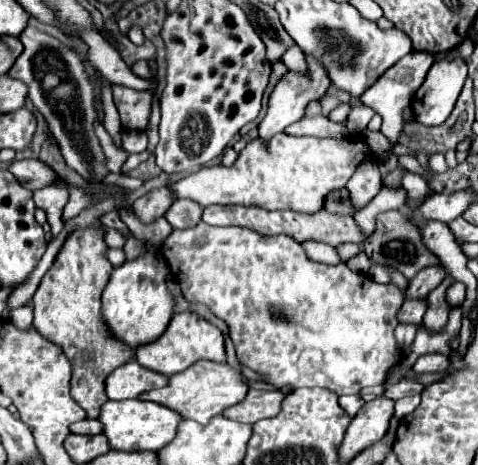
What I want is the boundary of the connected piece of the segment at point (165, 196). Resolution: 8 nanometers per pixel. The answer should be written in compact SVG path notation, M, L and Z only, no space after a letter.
M161 187L161 189L155 189L155 191L143 195L141 199L137 199L135 205L133 205L133 211L137 213L137 217L139 217L141 221L151 223L151 221L155 221L157 217L165 215L173 201L175 201L175 199L173 199L171 189L169 189L169 187Z

